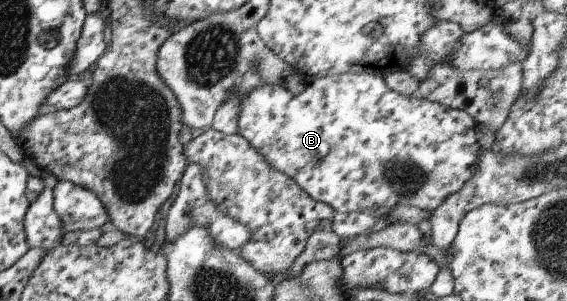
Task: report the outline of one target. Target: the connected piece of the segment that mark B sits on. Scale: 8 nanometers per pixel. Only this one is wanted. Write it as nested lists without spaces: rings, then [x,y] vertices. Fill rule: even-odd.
[[[363,71],[361,73],[344,73],[341,75],[335,76],[323,76],[322,78],[314,78],[314,80],[310,84],[305,85],[305,89],[301,91],[301,93],[294,95],[289,92],[285,86],[279,85],[277,82],[269,83],[263,82],[260,83],[257,87],[254,87],[245,97],[240,99],[238,105],[238,114],[237,114],[237,127],[236,133],[239,134],[247,143],[255,148],[257,153],[260,153],[264,160],[271,166],[284,173],[287,177],[293,179],[293,181],[302,189],[303,192],[307,193],[309,197],[312,197],[315,201],[323,202],[327,204],[330,208],[333,208],[335,212],[358,212],[365,211],[371,208],[379,208],[382,206],[383,208],[391,209],[396,205],[405,205],[410,208],[417,208],[422,210],[423,212],[429,212],[431,215],[432,211],[447,197],[451,196],[452,193],[455,193],[458,189],[461,189],[461,186],[477,171],[477,165],[479,165],[479,144],[477,144],[477,139],[479,135],[476,131],[476,121],[472,118],[470,114],[465,113],[463,110],[458,110],[455,108],[450,108],[449,106],[440,104],[439,102],[431,101],[422,97],[417,97],[415,93],[410,96],[402,96],[400,93],[391,91],[384,82],[383,76],[379,73],[373,73],[373,71]]]

